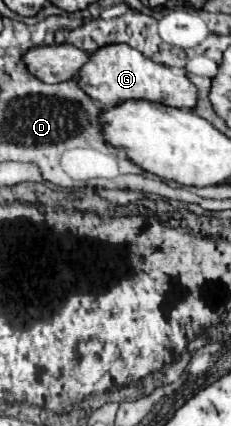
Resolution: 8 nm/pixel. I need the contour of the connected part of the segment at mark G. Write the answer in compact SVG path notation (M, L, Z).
M127 44L105 46L95 54L89 54L89 62L79 70L77 80L101 110L109 110L127 100L149 100L187 110L193 110L197 106L197 86L183 72L163 64L155 64Z

